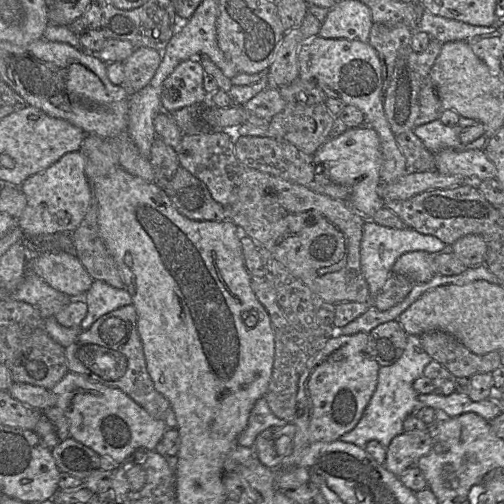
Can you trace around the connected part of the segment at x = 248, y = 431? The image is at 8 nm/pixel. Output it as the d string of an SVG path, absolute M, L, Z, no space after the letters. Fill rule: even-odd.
M259 398L248 418L247 426L239 435L237 443L243 447L253 447L256 437L269 427L282 427L287 422L276 417L268 406L266 398Z

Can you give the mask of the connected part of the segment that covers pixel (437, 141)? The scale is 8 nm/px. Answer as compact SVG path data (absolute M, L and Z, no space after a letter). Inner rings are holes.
M436 119L420 125L412 131L433 154L438 153L443 149L484 149L488 140L486 136L483 135L468 144L463 144L459 138L461 130L462 128L458 124L455 126L446 126L440 119Z

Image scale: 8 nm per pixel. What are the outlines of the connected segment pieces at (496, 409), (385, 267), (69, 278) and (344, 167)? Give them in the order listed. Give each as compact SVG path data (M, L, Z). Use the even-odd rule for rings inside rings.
M408 335L407 345L402 356L390 366L380 366L377 387L357 425L349 432L343 434L339 440L355 444L364 448L371 441L376 440L383 446L389 446L394 437L404 433L403 422L410 414L420 407L432 407L444 417L456 417L464 413L472 412L490 421L501 411L501 407L493 398L478 402L472 401L468 395L454 391L450 395L437 393L418 394L413 383L423 376L425 367L432 361L430 355L424 350L420 336Z
M366 220L363 226L363 236L360 246L361 270L368 284L371 297L376 296L387 278L392 273L395 261L403 254L412 251L424 251L433 255L447 249L447 245L432 235L421 234L406 227L404 229L389 228Z
M50 252L30 255L27 268L44 279L52 288L69 297L85 295L94 282L72 253Z
M368 125L348 128L340 135L328 138L313 158L333 182L350 189L349 205L365 219L372 219L384 206L380 197L380 140L373 128Z

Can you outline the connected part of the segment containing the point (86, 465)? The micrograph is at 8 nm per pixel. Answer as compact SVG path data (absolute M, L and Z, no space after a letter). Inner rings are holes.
M70 436L51 450L59 471L80 480L99 468L100 455Z

